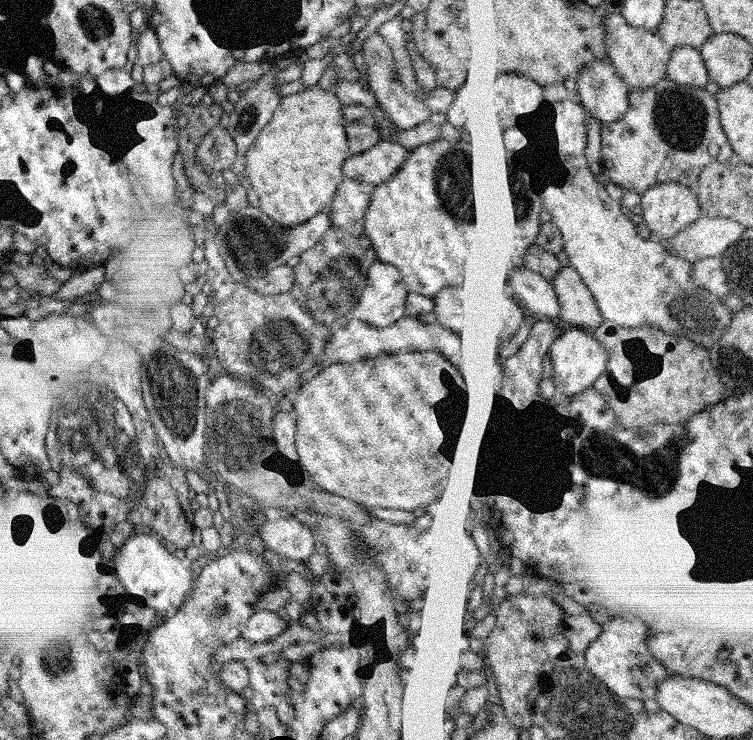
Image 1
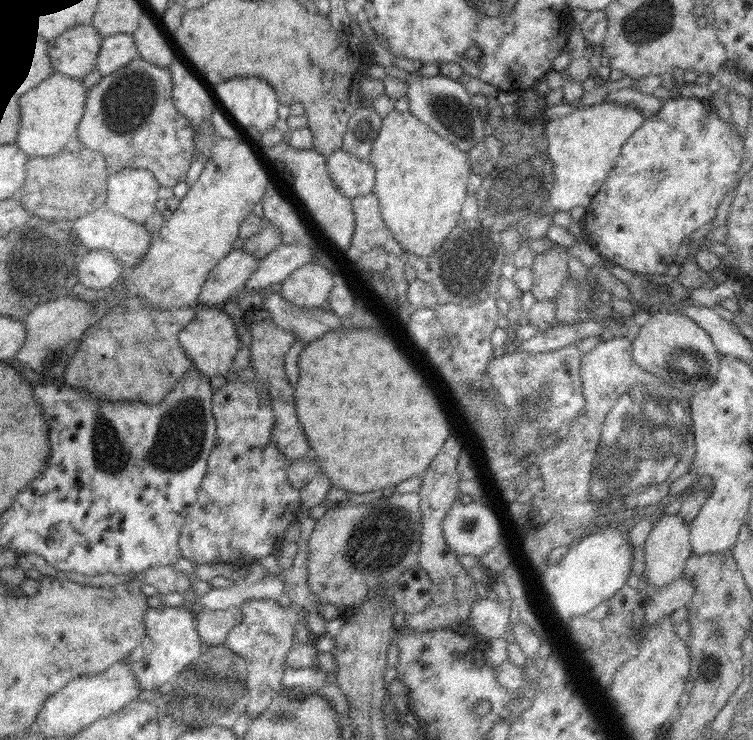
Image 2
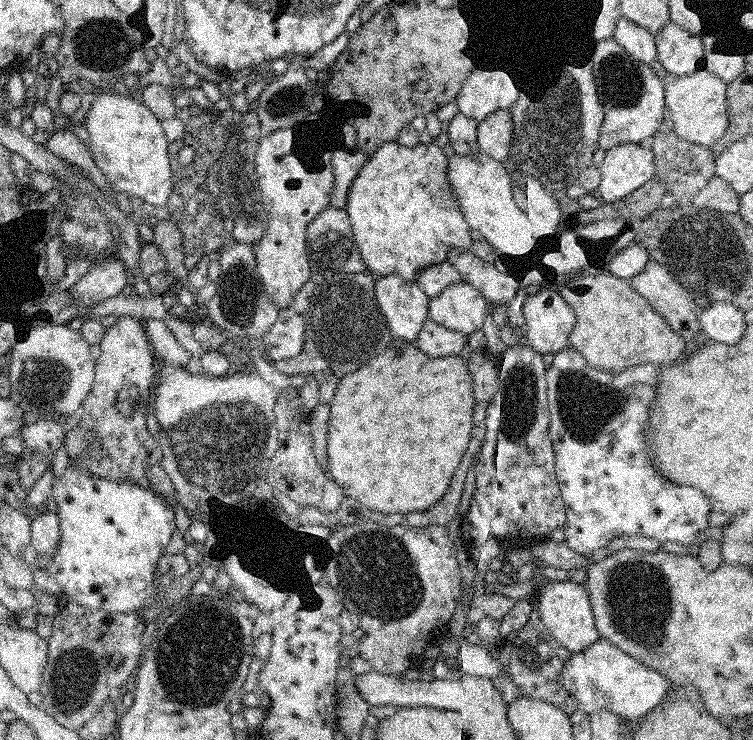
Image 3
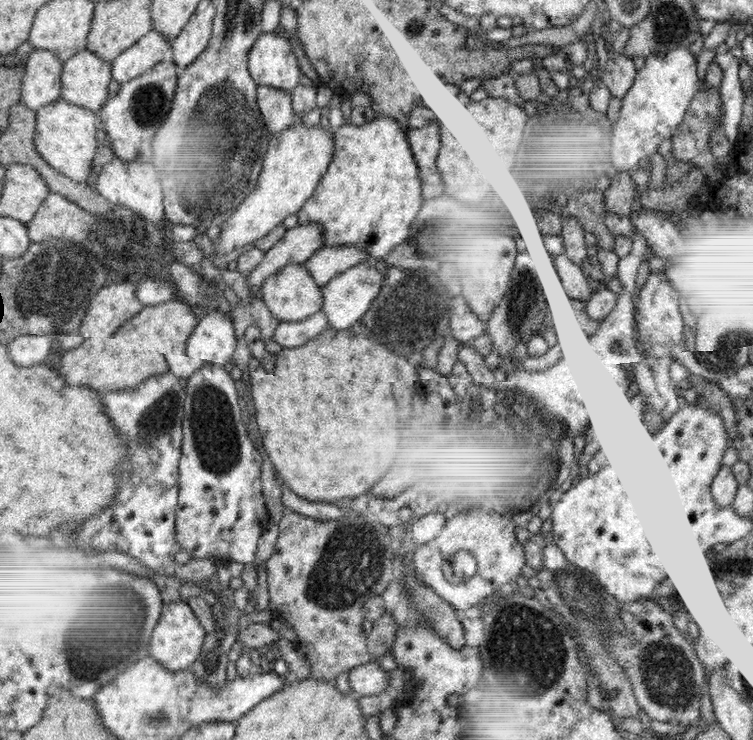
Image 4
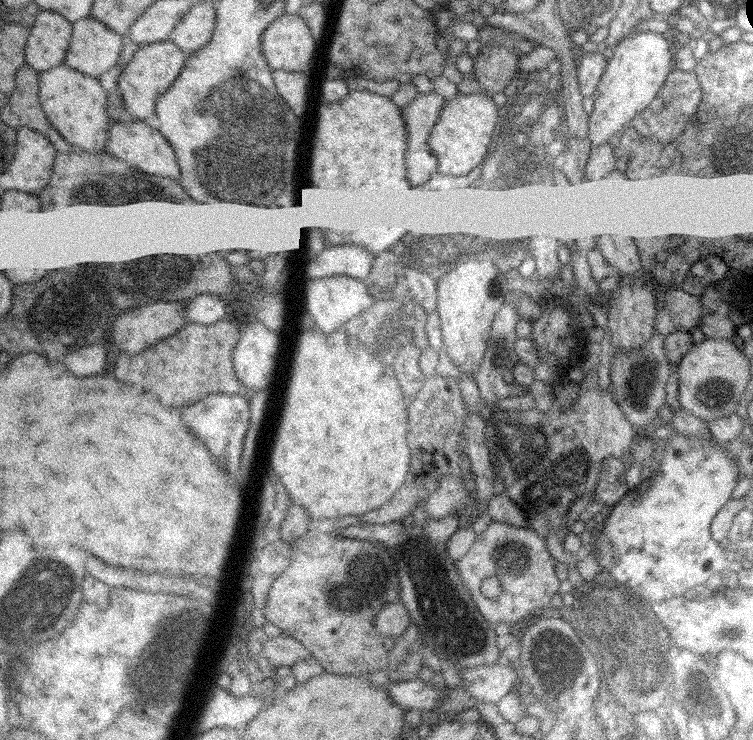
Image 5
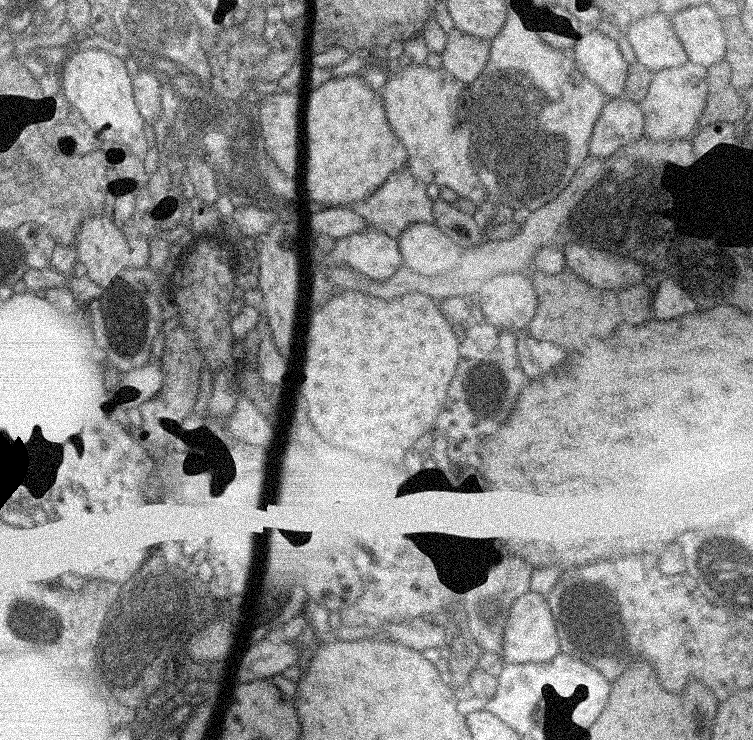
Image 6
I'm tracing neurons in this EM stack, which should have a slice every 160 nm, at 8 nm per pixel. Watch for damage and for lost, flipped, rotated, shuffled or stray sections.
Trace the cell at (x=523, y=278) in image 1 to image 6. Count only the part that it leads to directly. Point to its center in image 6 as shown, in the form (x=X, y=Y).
(x=339, y=223)

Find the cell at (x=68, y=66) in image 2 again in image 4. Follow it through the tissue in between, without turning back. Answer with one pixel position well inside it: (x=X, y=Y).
(x=84, y=77)

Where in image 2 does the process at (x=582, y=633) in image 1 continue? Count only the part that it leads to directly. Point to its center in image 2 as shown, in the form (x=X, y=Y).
(x=213, y=625)

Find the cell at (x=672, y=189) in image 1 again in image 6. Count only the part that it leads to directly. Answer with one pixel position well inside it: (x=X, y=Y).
(x=620, y=122)

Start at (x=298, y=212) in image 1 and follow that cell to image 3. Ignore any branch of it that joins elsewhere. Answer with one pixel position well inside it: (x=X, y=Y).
(x=294, y=168)

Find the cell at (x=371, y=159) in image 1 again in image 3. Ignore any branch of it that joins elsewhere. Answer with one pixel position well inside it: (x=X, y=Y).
(x=346, y=162)

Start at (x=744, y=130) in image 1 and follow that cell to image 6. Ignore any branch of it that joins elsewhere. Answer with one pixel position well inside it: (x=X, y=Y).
(x=677, y=98)

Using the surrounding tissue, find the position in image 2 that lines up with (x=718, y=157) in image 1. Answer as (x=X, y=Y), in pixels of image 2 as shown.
(x=75, y=147)

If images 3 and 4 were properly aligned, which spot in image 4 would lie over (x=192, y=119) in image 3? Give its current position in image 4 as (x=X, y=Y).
(x=584, y=91)

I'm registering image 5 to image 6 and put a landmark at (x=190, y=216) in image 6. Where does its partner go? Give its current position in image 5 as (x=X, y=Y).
(x=572, y=267)

